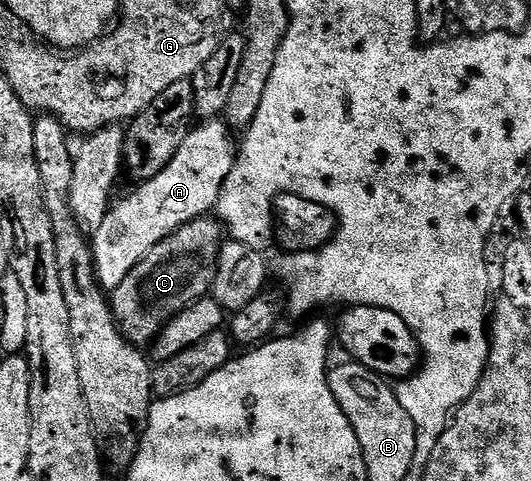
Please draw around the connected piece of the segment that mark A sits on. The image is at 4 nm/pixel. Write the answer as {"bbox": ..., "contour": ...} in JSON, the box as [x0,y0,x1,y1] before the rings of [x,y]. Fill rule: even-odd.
{"bbox":[90,119,238,290],"contour":[[[223,119],[206,120],[197,123],[192,131],[188,133],[186,142],[178,146],[178,154],[154,178],[143,181],[136,189],[129,194],[125,200],[120,200],[109,207],[108,212],[95,225],[96,233],[91,233],[90,243],[92,245],[92,266],[94,269],[94,280],[101,289],[111,290],[122,286],[126,274],[162,242],[174,230],[186,226],[192,220],[198,220],[207,217],[213,211],[220,197],[220,192],[224,185],[229,183],[232,167],[238,164],[238,148],[234,143],[232,145],[233,133],[230,131],[227,123]]]}

